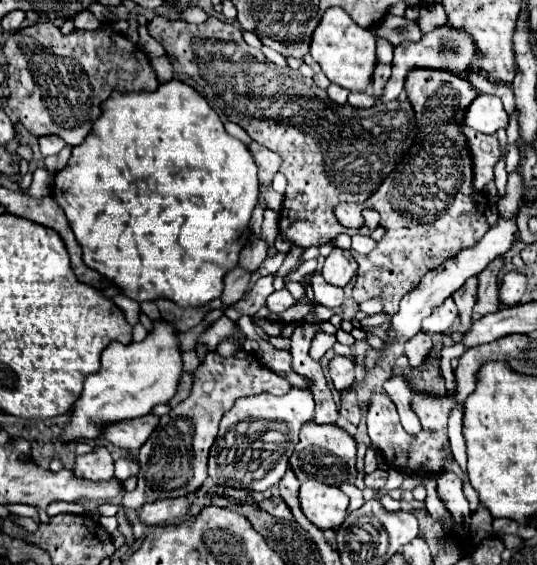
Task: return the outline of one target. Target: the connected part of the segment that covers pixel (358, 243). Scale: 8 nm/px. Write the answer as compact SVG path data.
M354 235L352 237L352 249L358 251L358 253L370 253L372 249L376 247L376 241L370 239L370 237L364 237L364 235Z

